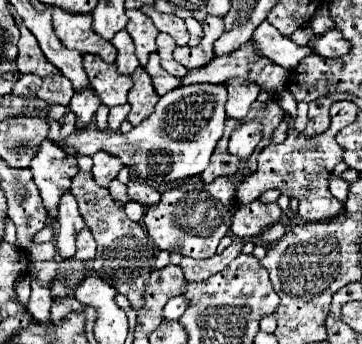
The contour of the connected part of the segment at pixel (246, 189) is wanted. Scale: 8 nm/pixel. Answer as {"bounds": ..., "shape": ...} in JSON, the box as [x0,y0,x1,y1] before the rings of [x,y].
{"bounds":[236,130,342,222],"shape":[[[296,130],[288,134],[288,138],[280,144],[271,143],[258,154],[258,172],[250,174],[236,190],[236,198],[240,204],[250,204],[266,190],[278,188],[282,194],[300,200],[300,218],[316,222],[330,220],[342,212],[342,202],[338,202],[330,190],[326,188],[326,180],[332,172],[322,166],[322,158],[318,152],[318,136],[304,136]]]}

